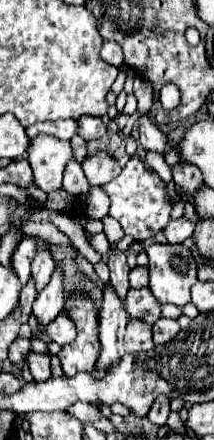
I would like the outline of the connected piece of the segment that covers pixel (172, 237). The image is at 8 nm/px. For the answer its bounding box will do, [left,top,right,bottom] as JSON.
[163,218,195,244]

